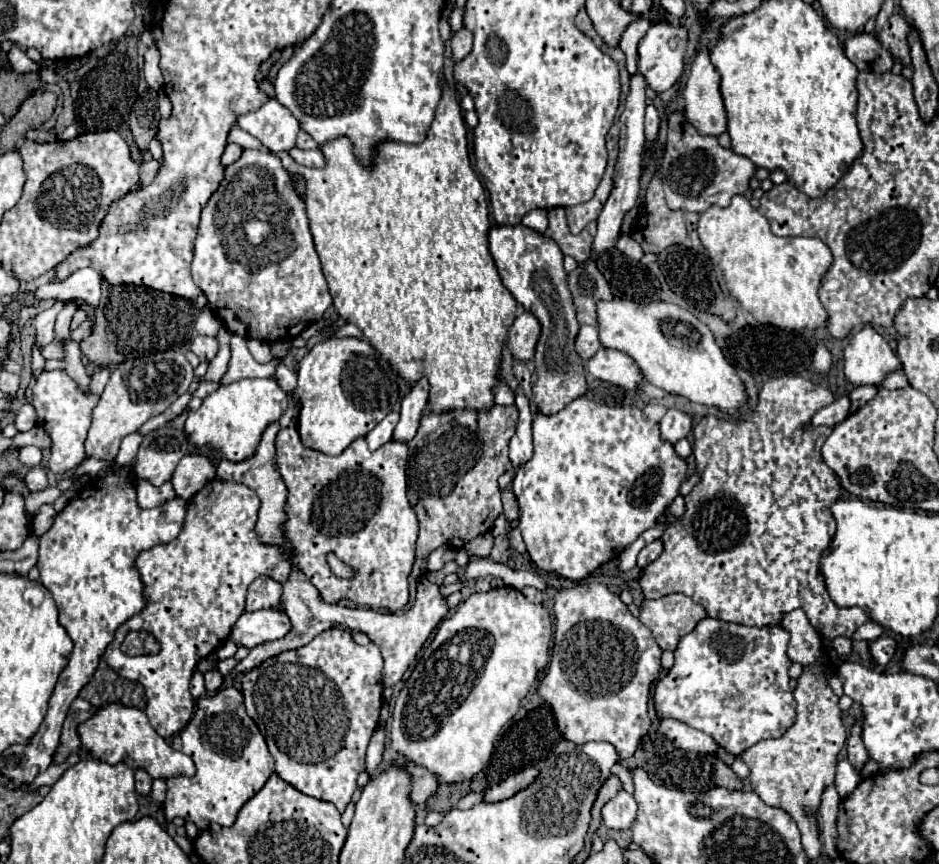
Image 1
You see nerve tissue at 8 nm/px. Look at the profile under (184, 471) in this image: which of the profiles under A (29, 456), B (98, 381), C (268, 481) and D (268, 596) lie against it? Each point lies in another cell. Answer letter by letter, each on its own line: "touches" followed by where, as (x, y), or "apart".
A: apart
B: apart
C: touches (216, 468)
D: apart

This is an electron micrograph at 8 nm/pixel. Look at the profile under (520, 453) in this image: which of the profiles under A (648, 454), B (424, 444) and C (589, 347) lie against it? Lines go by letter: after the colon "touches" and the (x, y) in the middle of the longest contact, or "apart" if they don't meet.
A: touches (532, 445)
B: touches (513, 435)
C: apart

